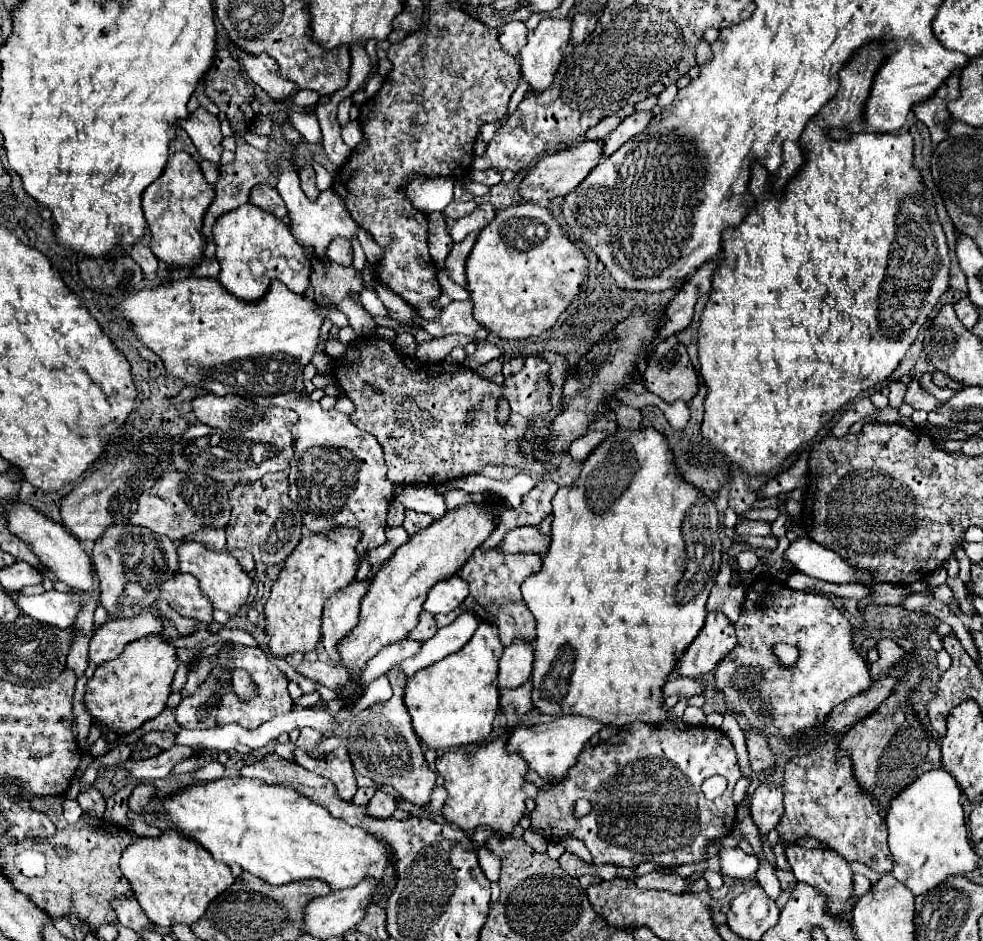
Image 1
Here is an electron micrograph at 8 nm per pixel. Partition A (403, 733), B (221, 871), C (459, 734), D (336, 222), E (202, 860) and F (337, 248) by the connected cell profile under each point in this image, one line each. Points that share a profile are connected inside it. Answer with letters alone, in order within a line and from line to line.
A
B E
C
D
F

